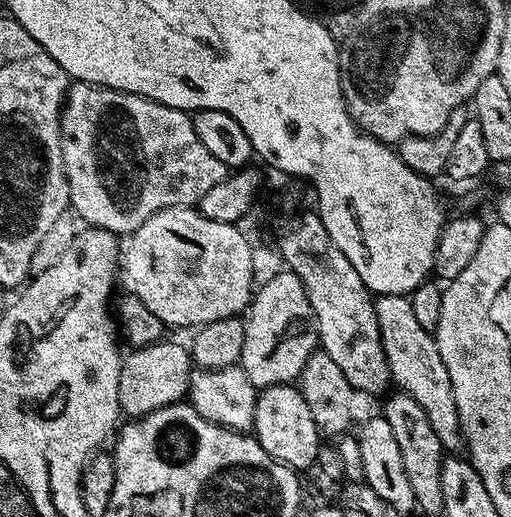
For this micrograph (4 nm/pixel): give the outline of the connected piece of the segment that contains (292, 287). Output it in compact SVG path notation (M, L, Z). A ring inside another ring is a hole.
M285 268L279 270L279 274L272 275L263 286L261 283L253 291L249 307L244 314L246 327L240 365L244 376L248 376L248 380L256 388L284 386L301 379L308 356L313 354L318 346L318 333L314 331L314 313L308 304L308 292L304 292L300 276Z

